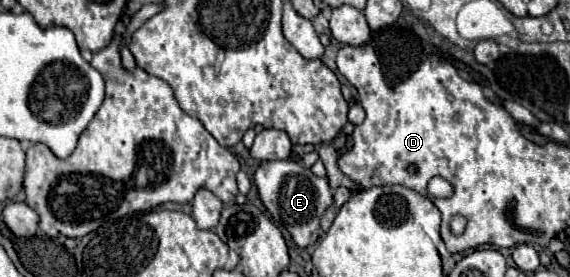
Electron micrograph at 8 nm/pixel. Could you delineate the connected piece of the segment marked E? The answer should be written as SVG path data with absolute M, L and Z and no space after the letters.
M293 159L285 161L265 161L255 171L255 185L259 189L259 197L273 217L275 223L283 223L285 229L291 233L297 247L305 249L313 245L319 237L319 219L323 211L333 203L331 187L327 179L317 177L311 173L311 169L303 167L301 163Z

